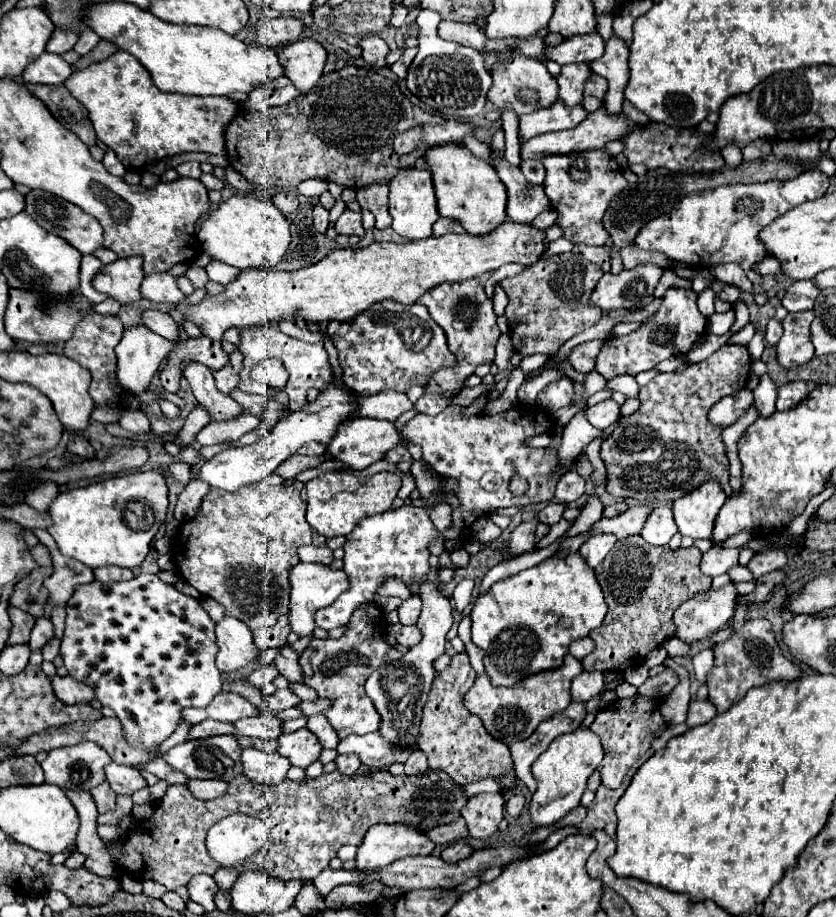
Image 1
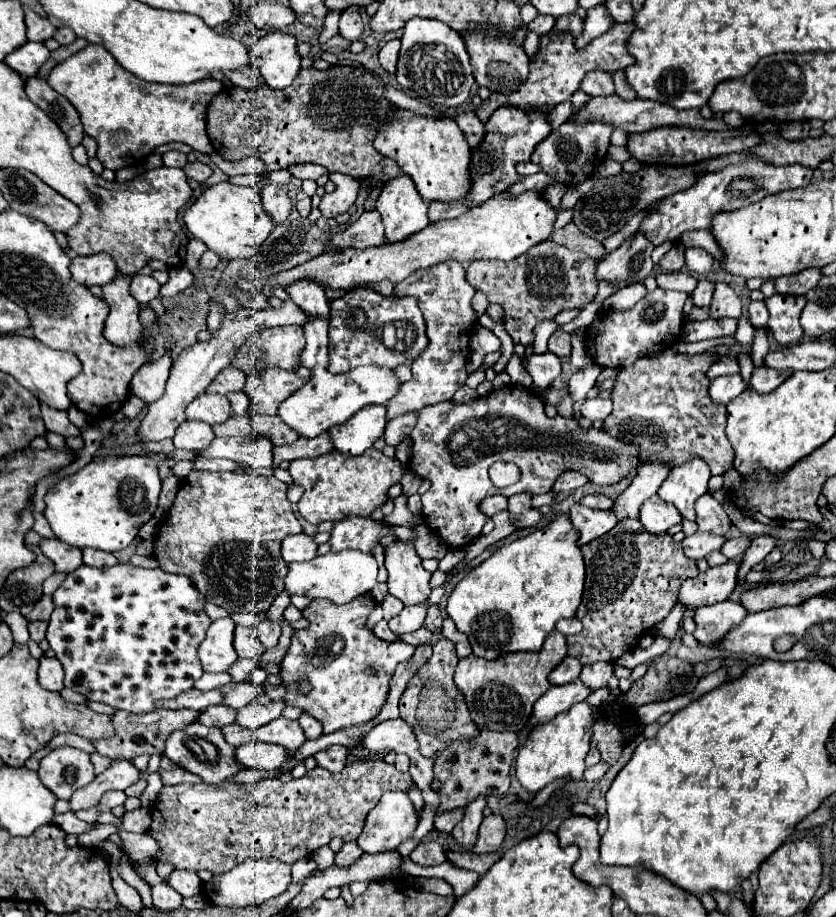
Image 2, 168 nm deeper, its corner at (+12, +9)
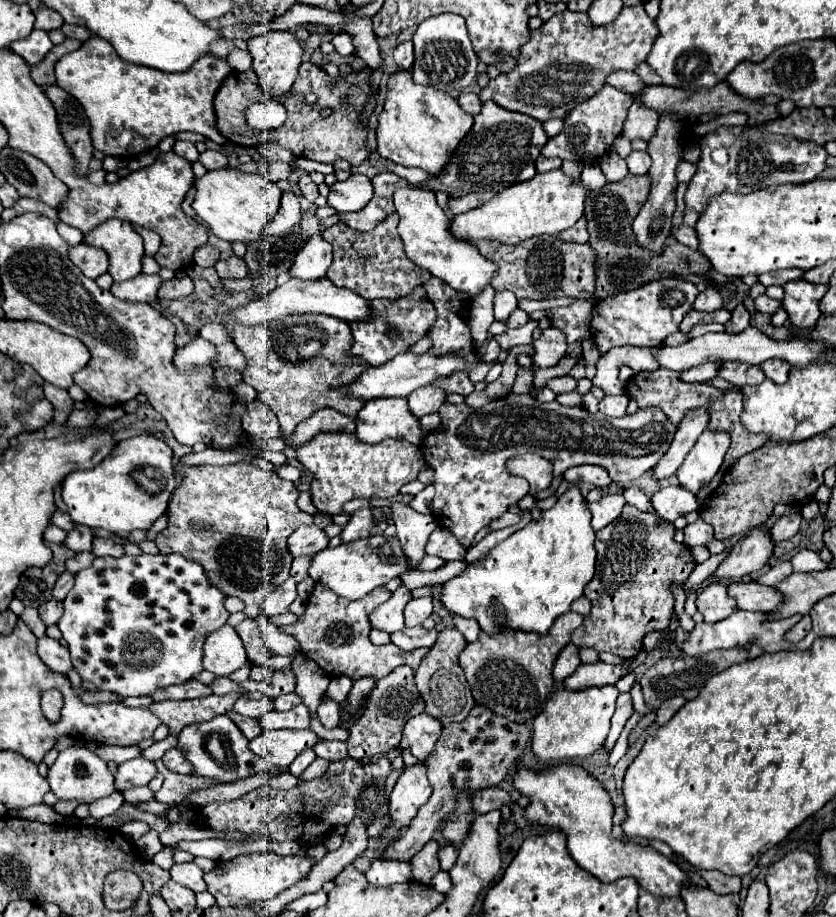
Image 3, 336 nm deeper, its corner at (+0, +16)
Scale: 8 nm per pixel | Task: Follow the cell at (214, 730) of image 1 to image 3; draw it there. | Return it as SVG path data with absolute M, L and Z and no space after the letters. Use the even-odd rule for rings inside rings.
M241 696L235 706L233 706L233 712L241 714L241 716L249 716L249 718L261 718L263 714L271 712L273 710L273 700L271 698L263 698L263 700L251 700L247 696Z

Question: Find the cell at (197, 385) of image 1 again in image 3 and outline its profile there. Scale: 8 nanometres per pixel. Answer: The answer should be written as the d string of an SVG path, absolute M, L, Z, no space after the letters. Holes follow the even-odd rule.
M251 400L245 404L245 414L241 416L243 430L255 438L279 438L281 428L277 416L259 400Z

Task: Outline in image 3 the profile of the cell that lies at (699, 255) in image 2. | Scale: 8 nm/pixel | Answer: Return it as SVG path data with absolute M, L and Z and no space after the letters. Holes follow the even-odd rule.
M681 224L677 230L673 230L673 234L681 244L685 244L689 248L697 248L697 244L699 244L699 238L695 238L695 230L685 224Z

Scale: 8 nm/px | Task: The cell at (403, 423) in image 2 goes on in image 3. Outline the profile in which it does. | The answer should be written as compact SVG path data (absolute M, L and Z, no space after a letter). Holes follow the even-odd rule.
M423 386L415 392L411 392L411 396L407 396L411 414L415 418L423 418L425 414L437 412L439 406L443 404L443 400L445 400L445 392L439 388L433 388L433 386Z

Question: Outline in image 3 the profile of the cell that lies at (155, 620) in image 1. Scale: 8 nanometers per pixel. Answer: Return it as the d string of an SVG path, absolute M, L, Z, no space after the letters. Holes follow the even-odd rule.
M181 554L95 558L91 568L75 574L75 586L63 600L65 612L57 626L69 646L73 668L87 686L119 696L151 696L159 688L183 684L203 672L203 642L229 618L223 600L225 594L207 580L203 568Z

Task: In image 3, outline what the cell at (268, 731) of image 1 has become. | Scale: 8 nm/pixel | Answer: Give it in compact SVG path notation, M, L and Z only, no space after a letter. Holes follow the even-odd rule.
M291 692L291 694L277 696L273 702L275 702L275 710L291 710L291 708L295 708L297 704L301 704L301 698Z

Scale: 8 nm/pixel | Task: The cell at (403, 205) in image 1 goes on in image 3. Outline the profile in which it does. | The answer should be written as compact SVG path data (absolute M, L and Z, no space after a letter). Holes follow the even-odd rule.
M399 188L393 194L395 210L399 214L399 236L405 244L407 256L421 268L427 268L433 276L441 278L455 290L467 292L471 298L477 296L495 276L495 264L479 254L469 242L457 242L449 234L449 218L435 200L435 192L423 188Z

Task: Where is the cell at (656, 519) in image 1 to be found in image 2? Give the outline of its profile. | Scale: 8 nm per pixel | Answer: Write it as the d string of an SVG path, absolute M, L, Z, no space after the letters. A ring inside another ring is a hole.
M653 495L641 505L639 519L649 533L657 533L657 531L667 531L669 527L681 523L683 517L679 515L673 503L659 499L659 495Z

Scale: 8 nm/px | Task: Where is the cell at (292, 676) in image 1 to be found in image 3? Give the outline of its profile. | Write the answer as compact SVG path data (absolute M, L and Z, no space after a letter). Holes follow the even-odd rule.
M287 578L279 588L275 588L267 600L263 602L263 614L273 620L279 614L289 612L289 604L295 600L297 596L297 582L295 578Z

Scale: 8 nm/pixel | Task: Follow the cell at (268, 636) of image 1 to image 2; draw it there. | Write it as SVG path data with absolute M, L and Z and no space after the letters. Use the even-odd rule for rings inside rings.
M237 627L233 647L239 657L253 659L253 661L259 661L265 651L259 637L253 637L253 627Z

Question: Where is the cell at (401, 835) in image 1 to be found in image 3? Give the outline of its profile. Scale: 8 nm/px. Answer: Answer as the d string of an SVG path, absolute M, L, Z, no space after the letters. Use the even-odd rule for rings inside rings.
M425 762L407 768L399 776L389 796L389 824L381 832L379 838L381 844L389 846L395 840L395 836L411 824L417 810L429 800L429 796L431 796L431 784L425 774Z

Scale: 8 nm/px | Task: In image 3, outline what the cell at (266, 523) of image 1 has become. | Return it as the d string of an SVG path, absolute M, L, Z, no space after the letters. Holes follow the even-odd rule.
M247 462L247 464L231 464L231 466L193 466L193 468L185 468L183 470L183 482L177 486L177 490L173 492L173 498L169 500L169 508L167 508L169 522L167 522L167 528L157 534L155 544L157 544L157 548L159 548L161 554L175 554L177 552L177 554L185 556L187 560L193 560L193 562L201 564L203 570L205 570L205 574L207 574L207 578L211 580L211 584L215 584L225 596L237 596L237 598L241 598L245 602L245 614L249 618L257 618L259 612L261 612L261 602L265 600L265 596L271 590L275 590L279 584L283 584L291 576L289 570L291 570L293 556L291 556L291 552L287 548L287 536L297 526L309 526L313 524L313 516L309 512L303 512L297 506L297 498L299 498L299 490L297 490L297 486L293 482L279 478L275 472L265 472L265 470L257 468L257 466L253 466L251 462Z

